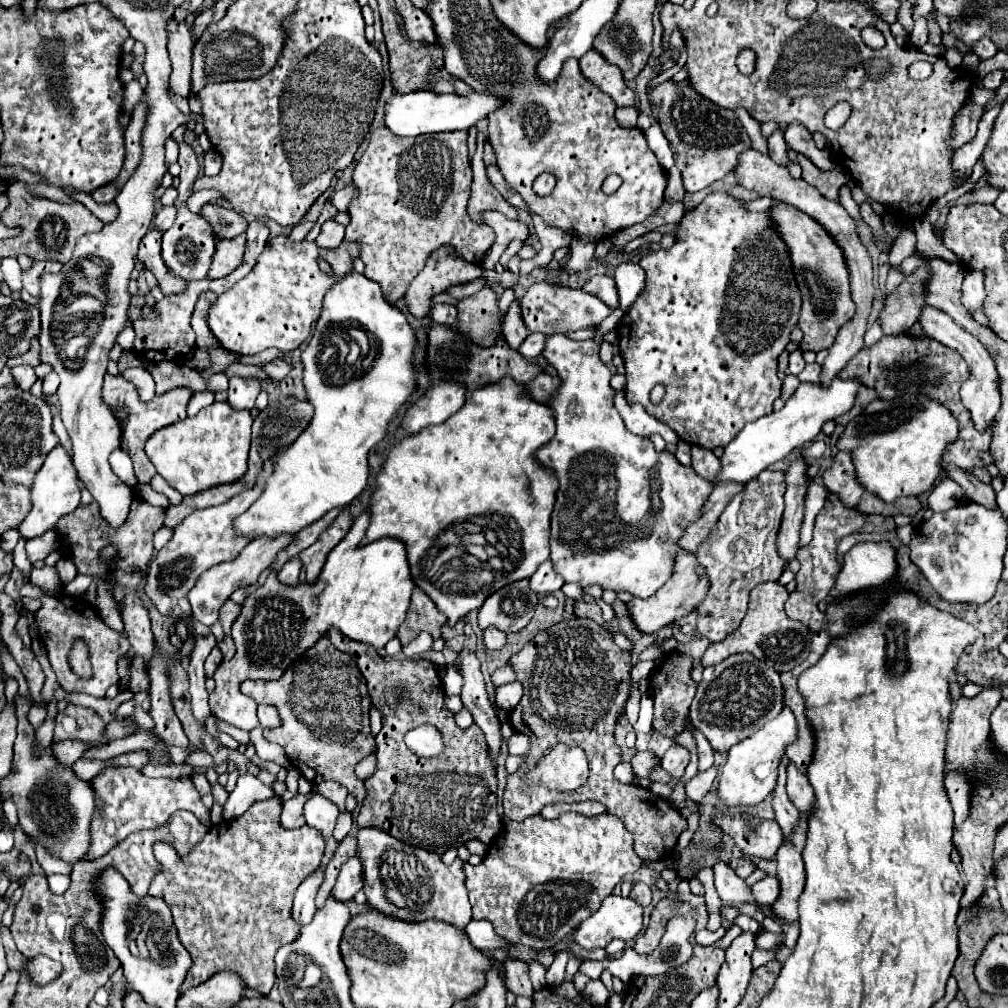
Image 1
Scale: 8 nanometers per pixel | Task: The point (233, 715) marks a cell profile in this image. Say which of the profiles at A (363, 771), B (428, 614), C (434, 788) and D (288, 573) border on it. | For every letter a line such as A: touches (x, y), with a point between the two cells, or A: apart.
A: apart
B: touches (406, 612)
C: touches (350, 638)
D: touches (283, 583)

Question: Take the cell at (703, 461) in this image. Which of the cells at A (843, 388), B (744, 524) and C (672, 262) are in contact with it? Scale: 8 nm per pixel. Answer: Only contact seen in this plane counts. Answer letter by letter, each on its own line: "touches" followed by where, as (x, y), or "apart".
A: touches (719, 471)
B: apart
C: touches (702, 446)

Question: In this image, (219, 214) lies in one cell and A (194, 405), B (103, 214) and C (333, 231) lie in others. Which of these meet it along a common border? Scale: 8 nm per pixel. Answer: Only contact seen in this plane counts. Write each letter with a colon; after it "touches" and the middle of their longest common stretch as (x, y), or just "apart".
A: apart
B: apart
C: apart

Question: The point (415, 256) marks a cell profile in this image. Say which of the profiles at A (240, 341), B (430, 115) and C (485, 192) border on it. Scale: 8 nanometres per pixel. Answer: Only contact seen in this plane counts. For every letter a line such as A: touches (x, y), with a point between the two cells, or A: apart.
A: touches (355, 242)
B: touches (422, 134)
C: touches (469, 197)

